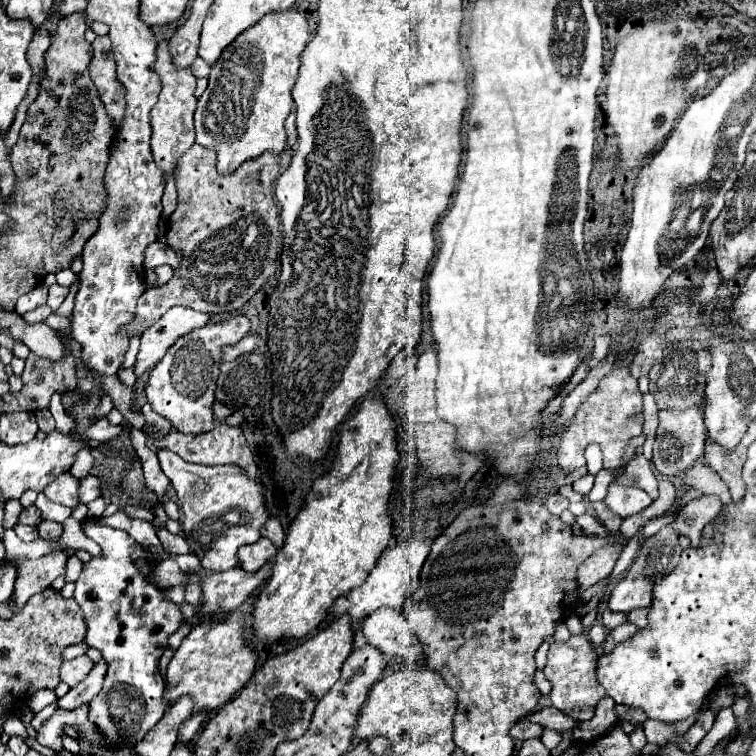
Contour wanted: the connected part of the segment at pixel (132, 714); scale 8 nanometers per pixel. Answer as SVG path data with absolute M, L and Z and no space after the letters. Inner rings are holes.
M85 526L85 534L95 540L103 556L91 558L83 566L81 576L75 582L75 600L83 610L87 636L85 642L99 648L109 664L103 688L99 696L89 702L91 722L109 738L107 744L115 746L119 736L139 742L165 714L167 680L159 672L159 658L167 640L181 628L183 614L179 604L165 598L163 590L149 582L149 578L135 566L131 552L137 542L123 530L107 526Z

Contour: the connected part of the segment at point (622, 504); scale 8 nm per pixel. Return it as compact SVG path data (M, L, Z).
M611 486L605 500L603 500L615 514L621 518L627 518L631 514L637 514L645 510L653 500L649 498L647 492L639 488L625 488L625 486Z

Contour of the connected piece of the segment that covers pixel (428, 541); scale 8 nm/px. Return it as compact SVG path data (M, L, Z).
M415 532L415 534L411 534L411 538L407 542L385 548L385 552L381 554L377 566L371 570L367 580L359 588L353 588L347 592L346 597L351 602L347 614L351 616L355 630L357 630L361 618L365 618L367 614L371 614L373 610L377 610L381 606L389 606L393 610L403 608L405 598L419 588L419 572L431 550L431 544L433 544L433 538L425 536L423 532Z

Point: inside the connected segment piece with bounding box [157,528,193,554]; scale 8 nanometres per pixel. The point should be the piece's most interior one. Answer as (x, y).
(173, 544)

